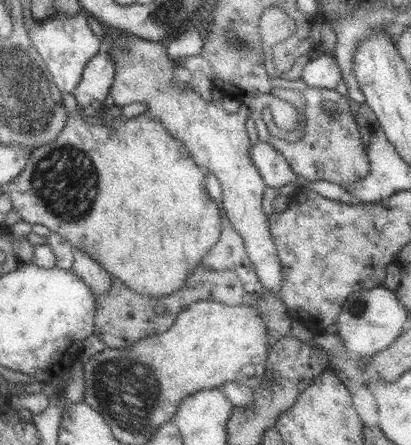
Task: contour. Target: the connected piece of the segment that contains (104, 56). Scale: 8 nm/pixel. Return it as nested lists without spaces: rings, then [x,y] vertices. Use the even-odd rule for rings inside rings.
[[[104,52],[96,53],[83,68],[80,82],[70,95],[82,110],[81,114],[88,114],[89,104],[98,100],[101,104],[108,96],[114,74],[114,63],[111,56]]]

